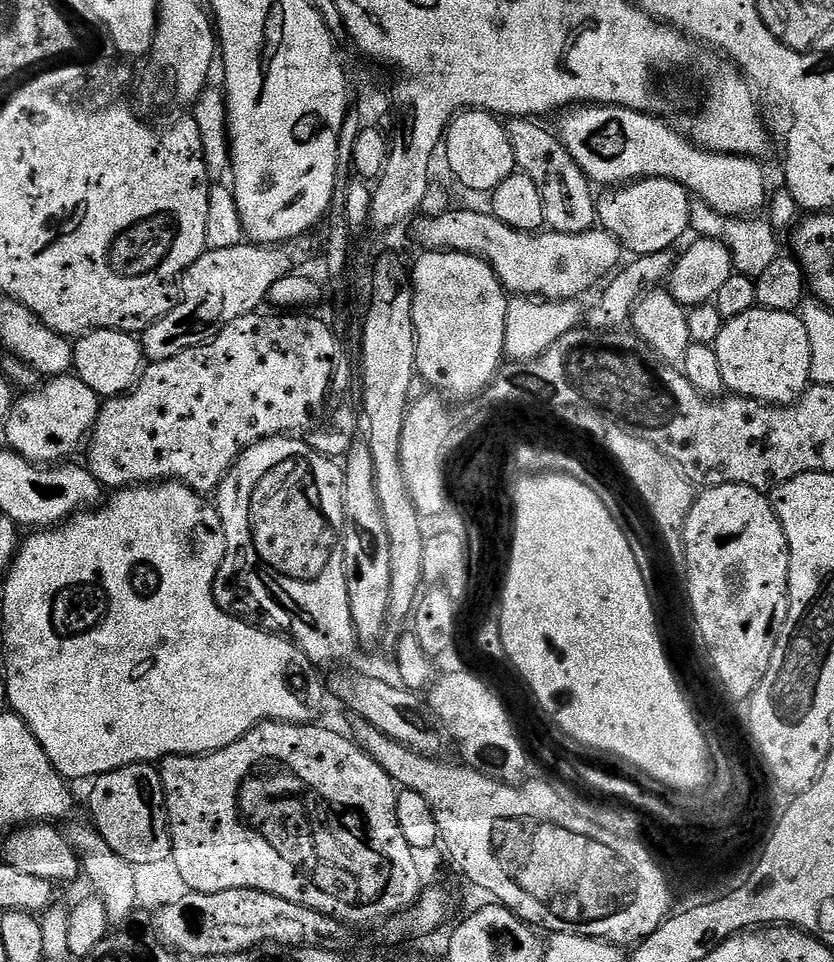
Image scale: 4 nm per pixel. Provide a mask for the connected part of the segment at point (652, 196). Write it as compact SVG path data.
M646 178L605 192L596 206L599 227L609 232L625 253L633 252L633 257L675 249L684 231L689 231L690 193L683 184L666 178Z

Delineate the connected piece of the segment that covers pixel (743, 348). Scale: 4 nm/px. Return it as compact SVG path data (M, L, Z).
M751 308L746 314L724 322L714 347L729 393L761 400L763 404L787 406L797 403L812 384L810 338L796 312Z

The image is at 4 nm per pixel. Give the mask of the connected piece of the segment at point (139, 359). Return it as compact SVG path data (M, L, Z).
M96 328L92 332L85 332L75 341L72 363L75 375L86 382L90 390L94 390L102 398L111 398L131 392L143 380L146 357L143 343L133 333Z

